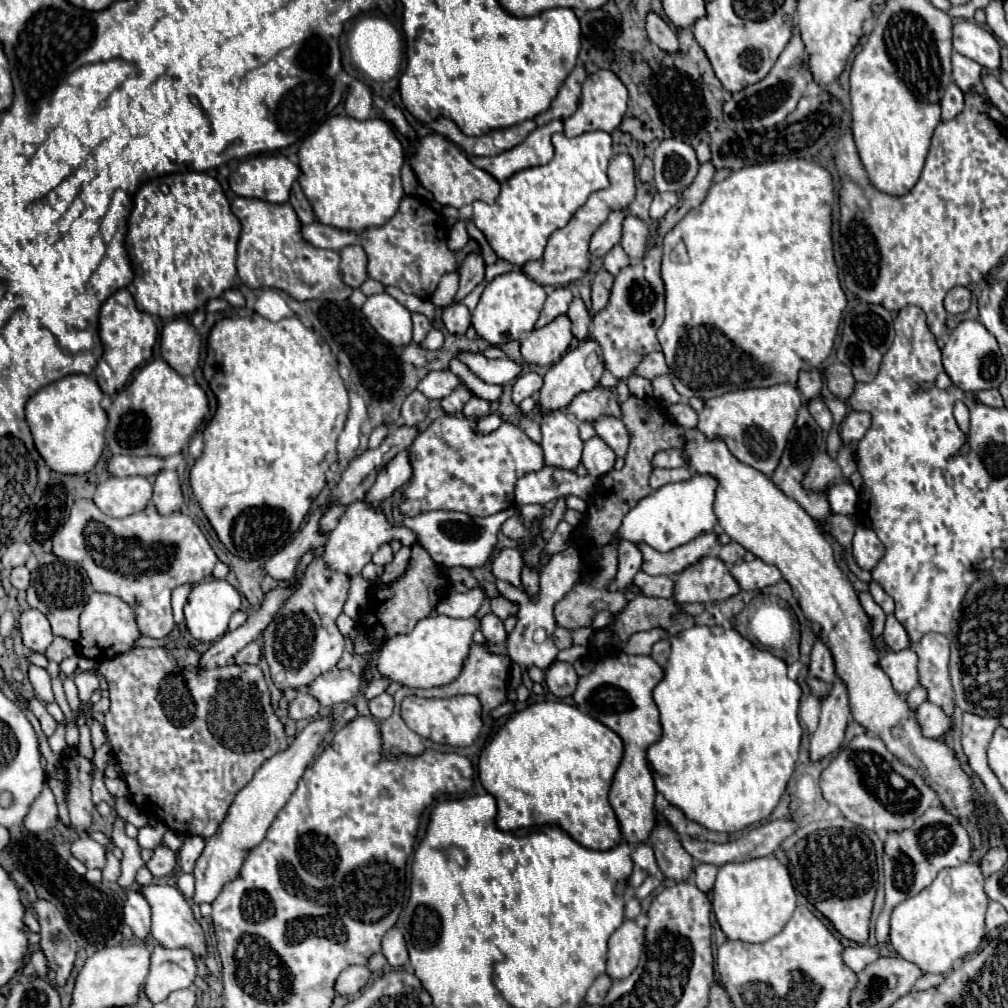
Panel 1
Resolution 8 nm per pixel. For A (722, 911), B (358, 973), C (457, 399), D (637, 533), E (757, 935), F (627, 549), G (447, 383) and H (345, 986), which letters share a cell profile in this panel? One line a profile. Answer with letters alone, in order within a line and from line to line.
A E
B H
C
D
F
G

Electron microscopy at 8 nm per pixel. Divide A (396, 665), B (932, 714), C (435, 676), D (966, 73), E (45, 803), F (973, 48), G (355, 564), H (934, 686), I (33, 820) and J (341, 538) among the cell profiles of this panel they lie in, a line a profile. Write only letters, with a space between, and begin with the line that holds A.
A C
B
D
E I
F
G J
H

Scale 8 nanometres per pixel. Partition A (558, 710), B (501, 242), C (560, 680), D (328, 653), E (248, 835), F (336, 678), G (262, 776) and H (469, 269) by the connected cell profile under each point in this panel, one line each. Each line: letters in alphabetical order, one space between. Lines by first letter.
A
B
C
D
E G
F
H

